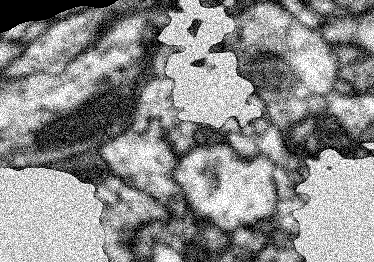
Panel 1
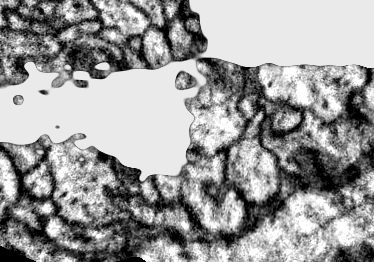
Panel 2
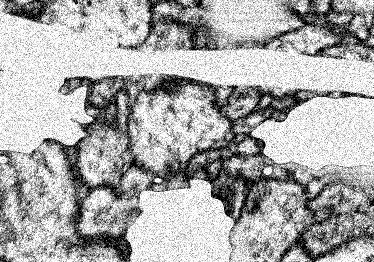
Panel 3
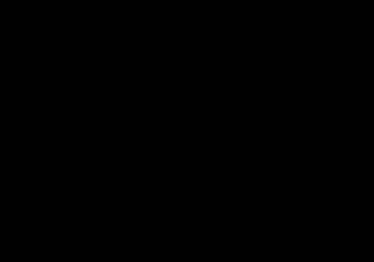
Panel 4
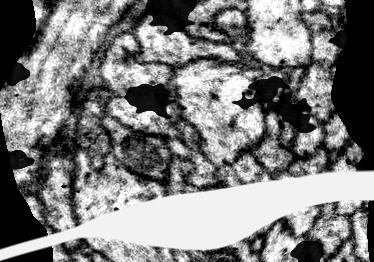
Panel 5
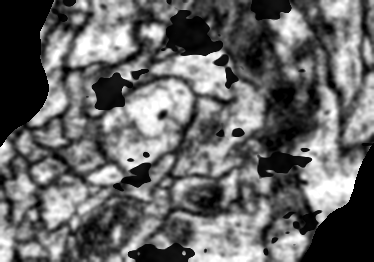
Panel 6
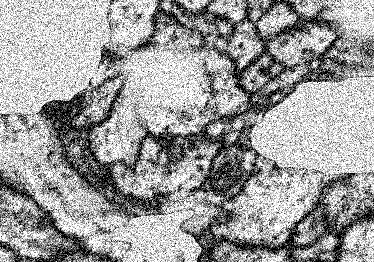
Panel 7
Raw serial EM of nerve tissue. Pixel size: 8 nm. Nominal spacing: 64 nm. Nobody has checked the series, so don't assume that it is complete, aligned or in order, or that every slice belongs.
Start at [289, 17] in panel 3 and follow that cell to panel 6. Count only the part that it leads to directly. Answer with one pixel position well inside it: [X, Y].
[45, 172]

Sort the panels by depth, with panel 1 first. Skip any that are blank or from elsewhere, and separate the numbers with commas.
1, 6, 7, 5, 2, 3

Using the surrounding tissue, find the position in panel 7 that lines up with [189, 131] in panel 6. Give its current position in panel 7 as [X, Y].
[182, 136]

